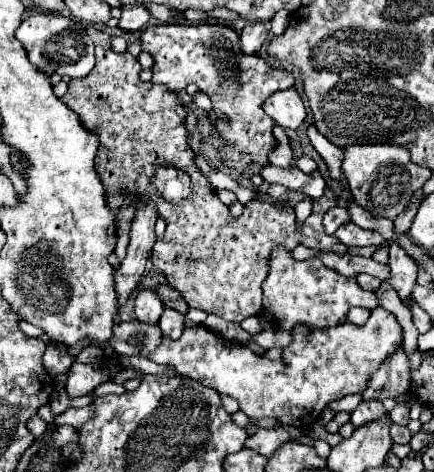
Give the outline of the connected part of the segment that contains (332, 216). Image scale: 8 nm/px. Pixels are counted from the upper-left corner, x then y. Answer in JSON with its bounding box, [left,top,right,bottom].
[323,207,349,235]

